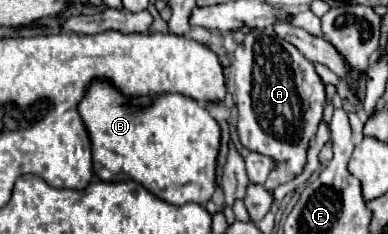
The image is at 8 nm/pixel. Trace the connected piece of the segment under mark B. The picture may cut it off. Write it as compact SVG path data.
M96 80L78 110L90 132L94 174L100 180L136 180L170 204L206 204L216 192L220 126L196 100L164 94L142 110L126 106L126 98L112 84Z

